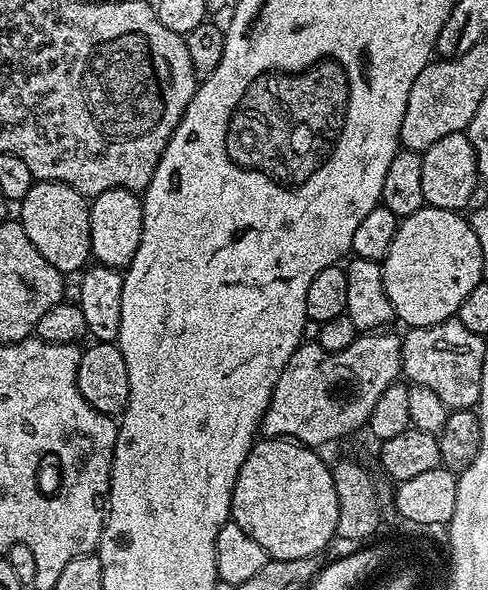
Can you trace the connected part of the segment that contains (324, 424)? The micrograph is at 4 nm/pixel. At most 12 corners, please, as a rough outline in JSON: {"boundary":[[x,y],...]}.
{"boundary":[[401,337],[302,343],[261,420],[317,445],[369,424],[402,376]]}

